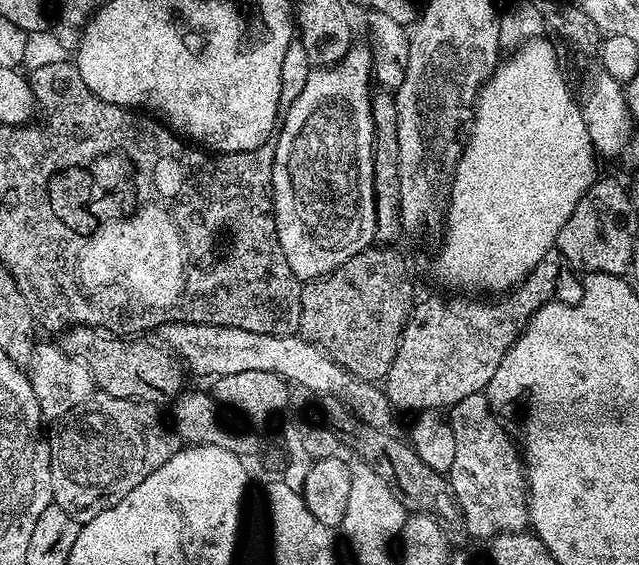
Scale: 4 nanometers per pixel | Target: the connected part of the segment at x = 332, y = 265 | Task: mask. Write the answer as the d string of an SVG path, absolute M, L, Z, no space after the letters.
M353 46L337 64L313 67L310 78L306 78L306 86L302 86L302 94L294 98L294 106L283 113L282 123L274 143L274 170L272 171L272 209L276 215L278 242L282 242L282 254L286 254L286 262L290 262L290 270L302 282L307 282L333 272L346 258L354 258L363 248L369 247L376 239L376 211L374 210L374 114L372 113L372 97L374 95L374 75L372 73L371 47Z

